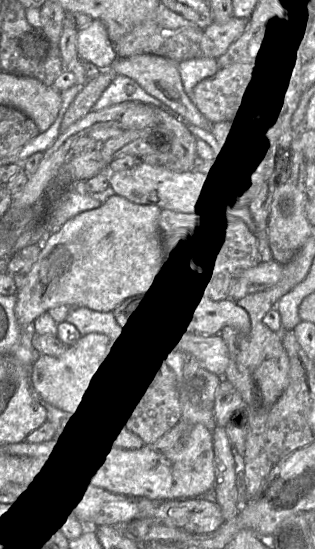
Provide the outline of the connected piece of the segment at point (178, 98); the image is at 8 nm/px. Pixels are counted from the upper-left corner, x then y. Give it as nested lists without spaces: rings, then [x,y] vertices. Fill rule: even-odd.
[[[140,54],[128,58],[116,58],[110,66],[116,74],[133,79],[146,93],[159,100],[162,105],[189,127],[208,133],[210,123],[191,102],[185,93],[179,73],[179,63],[157,55]]]

